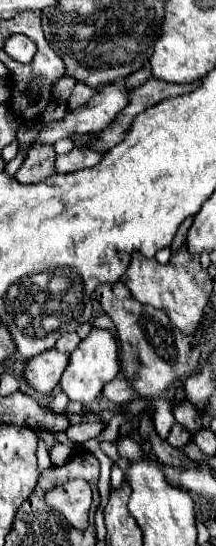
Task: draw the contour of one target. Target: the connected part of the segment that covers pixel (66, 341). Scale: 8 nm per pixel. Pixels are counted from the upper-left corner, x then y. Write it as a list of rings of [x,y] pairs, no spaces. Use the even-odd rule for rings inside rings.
[[[67,333],[67,335],[63,335],[63,337],[57,341],[57,349],[63,351],[63,353],[71,353],[71,351],[77,349],[79,341],[81,341],[81,339],[79,339],[77,333]]]

